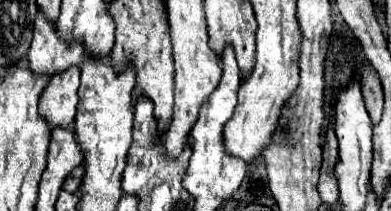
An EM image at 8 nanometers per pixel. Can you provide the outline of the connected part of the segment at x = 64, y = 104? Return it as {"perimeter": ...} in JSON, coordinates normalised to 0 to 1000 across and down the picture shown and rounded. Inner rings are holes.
{"perimeter":[[[194,308],[169,336],[138,346],[123,393],[123,431],[113,431],[113,469],[102,469],[102,536],[123,555],[138,592],[179,592],[194,545],[199,498],[199,403],[205,403],[205,327]]]}

